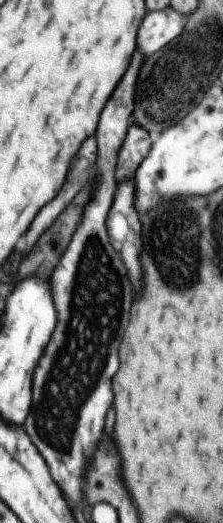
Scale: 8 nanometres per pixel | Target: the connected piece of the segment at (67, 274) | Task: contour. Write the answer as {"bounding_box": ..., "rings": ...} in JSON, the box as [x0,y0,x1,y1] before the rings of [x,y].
{"bounding_box":[25,50,143,504],"rings":[[[137,50],[123,80],[119,82],[101,112],[99,128],[95,134],[99,142],[95,194],[87,204],[83,222],[77,228],[51,278],[51,290],[57,306],[57,328],[43,350],[41,366],[35,366],[33,404],[31,414],[25,422],[25,430],[31,442],[45,458],[51,476],[65,492],[69,504],[83,502],[83,466],[87,464],[87,458],[93,454],[103,434],[103,420],[107,418],[105,414],[113,404],[111,378],[119,368],[117,352],[121,344],[121,334],[127,330],[129,308],[133,302],[129,276],[125,286],[125,264],[109,242],[105,220],[118,185],[115,180],[117,156],[129,124],[135,122],[133,114],[139,66],[143,66],[143,56]]]}

